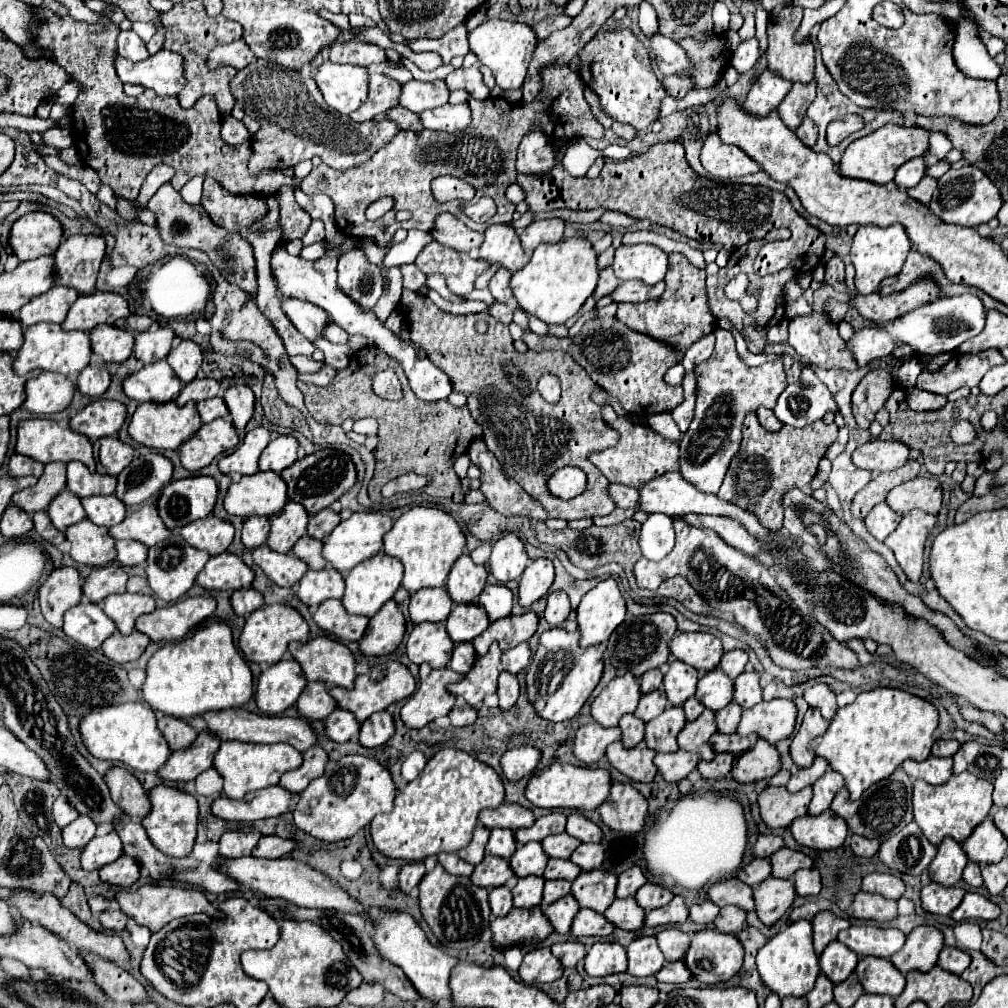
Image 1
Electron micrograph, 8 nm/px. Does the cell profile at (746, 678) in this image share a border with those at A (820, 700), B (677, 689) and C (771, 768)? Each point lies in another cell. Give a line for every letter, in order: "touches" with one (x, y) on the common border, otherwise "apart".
A: apart
B: apart
C: apart

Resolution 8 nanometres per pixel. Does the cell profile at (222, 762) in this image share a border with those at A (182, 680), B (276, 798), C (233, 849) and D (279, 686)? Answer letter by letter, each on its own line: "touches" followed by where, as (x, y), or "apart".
A: apart
B: touches (248, 791)
C: apart
D: apart

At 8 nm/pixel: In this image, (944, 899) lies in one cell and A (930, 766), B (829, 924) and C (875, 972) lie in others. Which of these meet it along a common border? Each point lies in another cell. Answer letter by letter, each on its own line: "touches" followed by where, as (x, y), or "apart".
A: apart
B: apart
C: apart

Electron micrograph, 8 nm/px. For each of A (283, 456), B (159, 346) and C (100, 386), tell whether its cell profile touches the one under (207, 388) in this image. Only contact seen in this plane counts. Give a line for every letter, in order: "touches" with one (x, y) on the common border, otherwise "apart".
A: apart
B: apart
C: apart

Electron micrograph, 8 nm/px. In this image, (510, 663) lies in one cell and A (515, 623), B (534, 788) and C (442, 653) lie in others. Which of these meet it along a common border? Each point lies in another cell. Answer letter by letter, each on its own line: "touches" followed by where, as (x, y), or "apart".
A: touches (514, 646)
B: apart
C: apart

